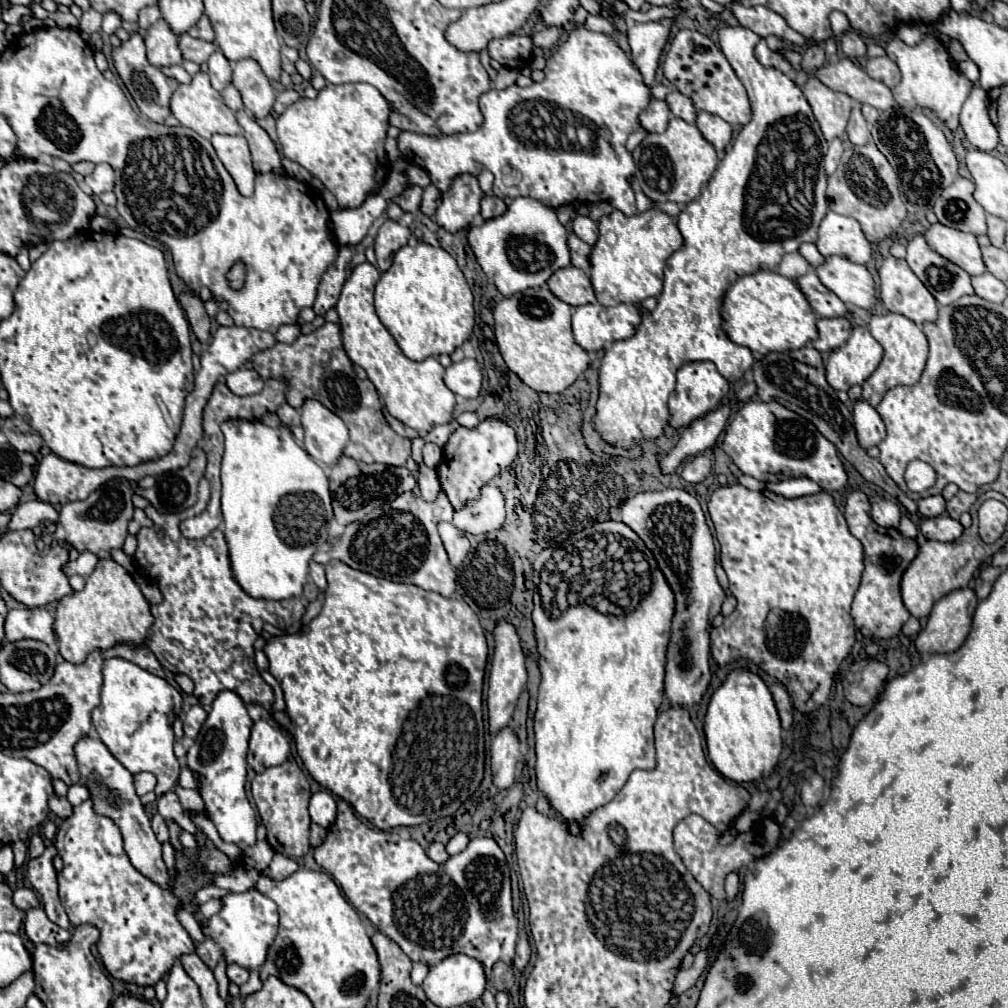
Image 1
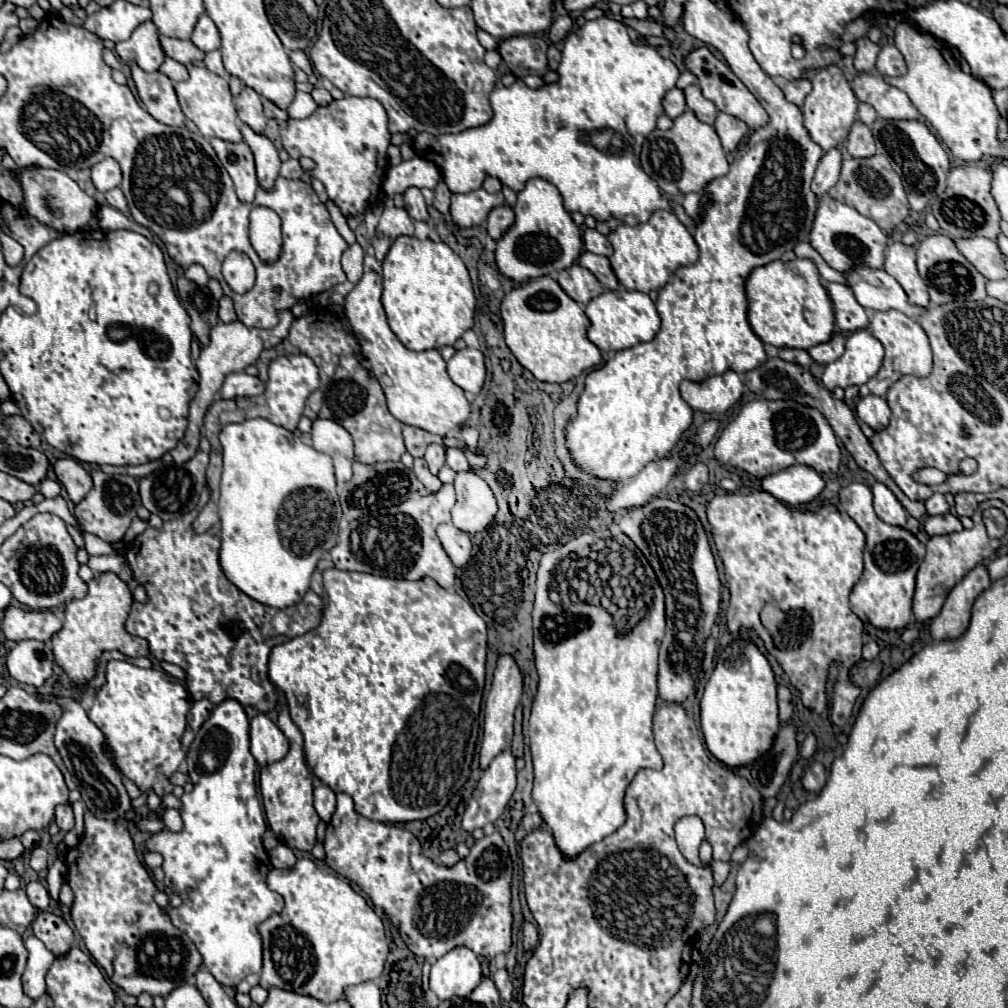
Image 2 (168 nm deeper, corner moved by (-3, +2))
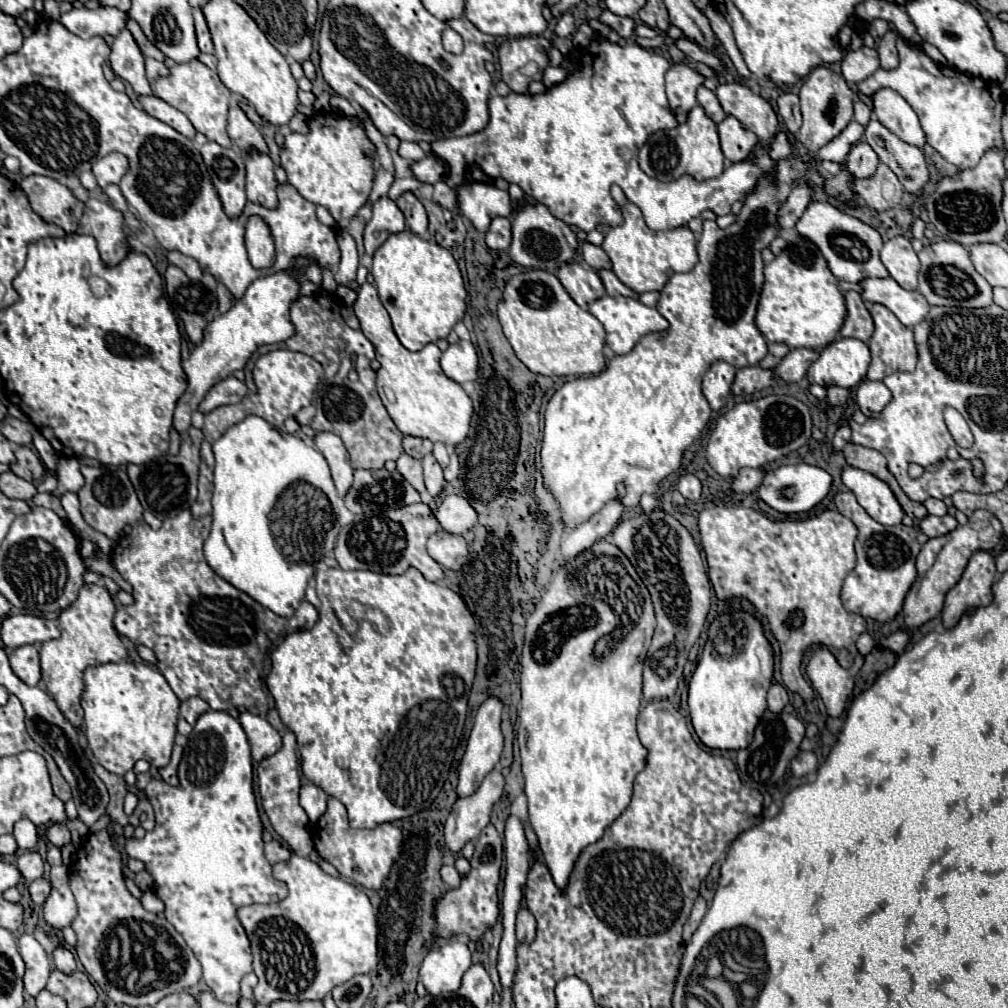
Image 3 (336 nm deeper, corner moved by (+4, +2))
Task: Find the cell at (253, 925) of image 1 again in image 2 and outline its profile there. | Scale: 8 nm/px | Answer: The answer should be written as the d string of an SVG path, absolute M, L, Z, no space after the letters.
M226 700L212 710L210 718L200 726L194 742L190 744L186 764L194 790L180 798L184 828L180 832L164 828L162 832L152 834L144 846L148 852L162 854L162 870L166 874L164 886L170 886L172 892L182 898L182 904L170 910L172 924L186 932L186 936L196 944L206 970L222 986L236 988L242 978L252 972L260 972L262 968L262 940L258 934L258 924L284 908L284 898L266 886L266 874L272 868L262 846L266 822L256 796L256 760L250 754L248 716L238 702Z

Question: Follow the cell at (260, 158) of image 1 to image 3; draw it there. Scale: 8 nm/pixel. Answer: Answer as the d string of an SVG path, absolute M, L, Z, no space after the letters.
M251 148L249 154L245 154L245 166L247 166L247 198L255 204L275 208L277 206L277 194L275 194L275 174L273 174L273 160L267 154L261 154L259 150Z

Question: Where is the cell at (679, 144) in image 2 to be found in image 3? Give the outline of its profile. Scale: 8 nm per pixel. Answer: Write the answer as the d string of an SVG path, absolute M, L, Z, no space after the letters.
M695 106L687 114L687 122L679 124L671 130L655 132L647 138L647 142L639 148L639 166L641 170L661 182L673 182L679 180L683 174L693 176L697 182L717 178L723 172L725 158L721 154L717 126L705 116L701 106Z

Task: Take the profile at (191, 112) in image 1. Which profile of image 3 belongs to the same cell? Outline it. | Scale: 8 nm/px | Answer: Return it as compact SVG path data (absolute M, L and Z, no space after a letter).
M191 60L187 64L175 64L175 66L171 66L169 78L155 80L153 94L163 98L173 108L181 110L191 120L191 124L195 126L197 132L205 134L209 140L213 140L221 146L231 146L231 138L227 134L227 108L229 108L231 92L221 82L221 78L215 70L207 68L199 60Z

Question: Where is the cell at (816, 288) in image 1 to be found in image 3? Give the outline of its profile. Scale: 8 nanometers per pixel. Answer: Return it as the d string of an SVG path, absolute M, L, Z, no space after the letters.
M845 292L845 306L847 306L847 316L841 326L841 336L843 338L851 336L867 342L873 334L873 320L861 296L857 292Z

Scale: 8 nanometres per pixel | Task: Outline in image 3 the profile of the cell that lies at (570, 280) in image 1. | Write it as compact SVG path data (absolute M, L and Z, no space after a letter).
M577 262L561 264L559 272L557 272L557 278L563 284L563 288L567 290L567 294L581 308L587 308L589 302L593 302L593 300L597 300L605 294L601 278L597 276L597 272L593 268L585 268Z

